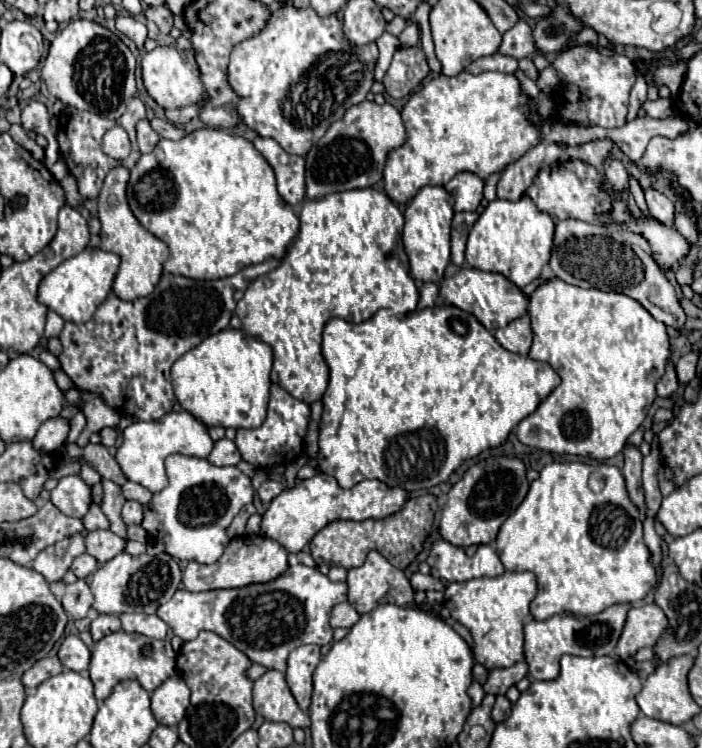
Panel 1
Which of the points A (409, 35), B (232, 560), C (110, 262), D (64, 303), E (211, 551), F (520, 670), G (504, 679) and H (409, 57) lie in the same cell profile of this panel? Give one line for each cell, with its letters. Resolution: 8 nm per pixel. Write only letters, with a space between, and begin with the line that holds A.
A
B
C D
E
F G
H

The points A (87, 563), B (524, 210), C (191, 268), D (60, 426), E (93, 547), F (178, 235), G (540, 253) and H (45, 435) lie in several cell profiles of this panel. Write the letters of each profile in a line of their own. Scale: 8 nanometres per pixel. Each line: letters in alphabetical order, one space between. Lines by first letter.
A
B G
C F
D H
E

